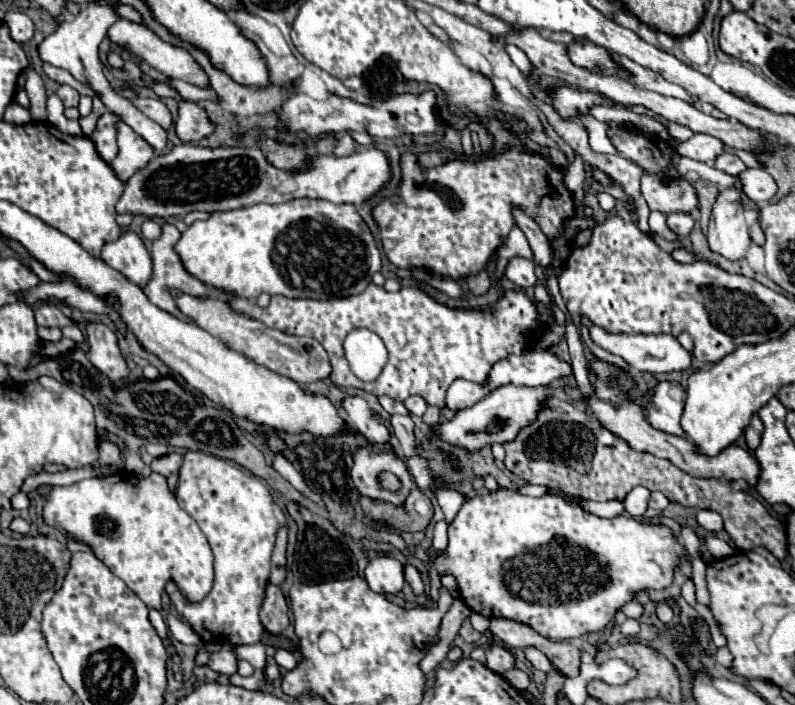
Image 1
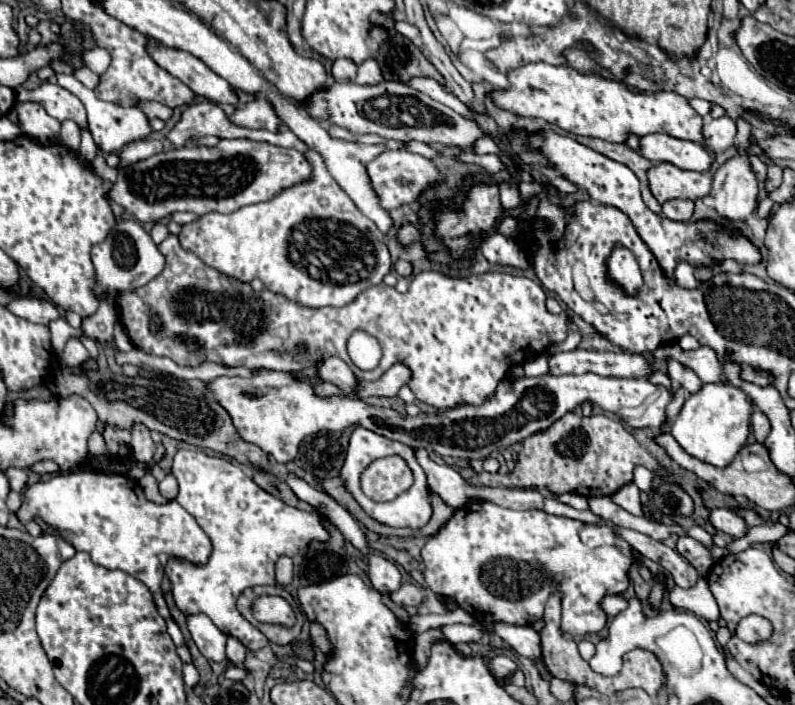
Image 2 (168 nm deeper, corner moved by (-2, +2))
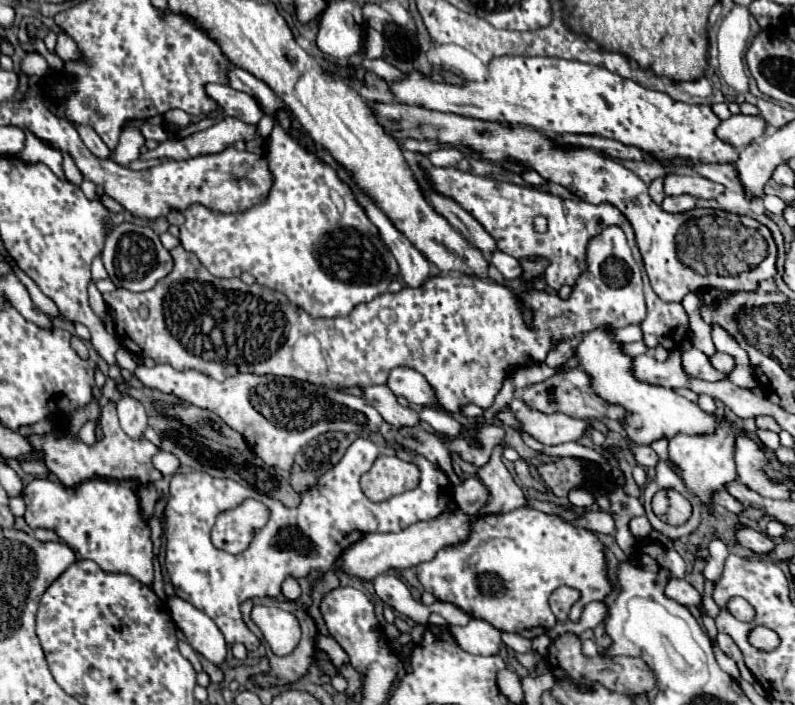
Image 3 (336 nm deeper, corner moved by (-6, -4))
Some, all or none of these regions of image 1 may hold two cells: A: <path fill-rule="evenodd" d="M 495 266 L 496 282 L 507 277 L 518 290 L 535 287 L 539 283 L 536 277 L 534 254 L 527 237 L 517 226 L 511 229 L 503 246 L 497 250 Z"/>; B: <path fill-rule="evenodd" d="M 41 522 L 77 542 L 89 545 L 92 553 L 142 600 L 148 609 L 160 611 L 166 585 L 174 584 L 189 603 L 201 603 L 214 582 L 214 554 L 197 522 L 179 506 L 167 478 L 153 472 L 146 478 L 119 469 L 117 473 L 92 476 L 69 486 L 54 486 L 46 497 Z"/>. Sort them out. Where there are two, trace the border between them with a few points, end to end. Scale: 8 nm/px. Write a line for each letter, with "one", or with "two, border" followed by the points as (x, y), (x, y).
A: two, border (532, 261), (524, 256), (514, 256), (505, 266), (505, 276)
B: one

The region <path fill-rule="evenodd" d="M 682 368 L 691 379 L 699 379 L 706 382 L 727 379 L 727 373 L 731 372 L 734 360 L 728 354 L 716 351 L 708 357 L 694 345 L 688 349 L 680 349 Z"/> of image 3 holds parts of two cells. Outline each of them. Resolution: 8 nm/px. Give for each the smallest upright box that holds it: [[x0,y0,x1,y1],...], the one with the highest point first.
[[680,345,727,382],[709,351,735,375]]

